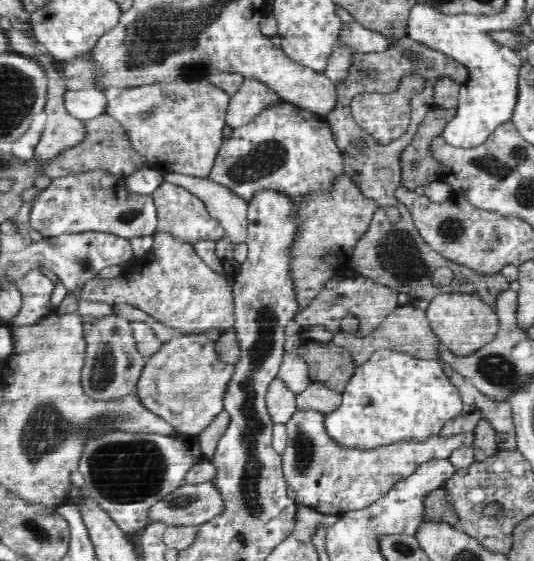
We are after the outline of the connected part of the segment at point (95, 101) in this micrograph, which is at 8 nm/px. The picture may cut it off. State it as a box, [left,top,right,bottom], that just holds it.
[64,87,107,121]

